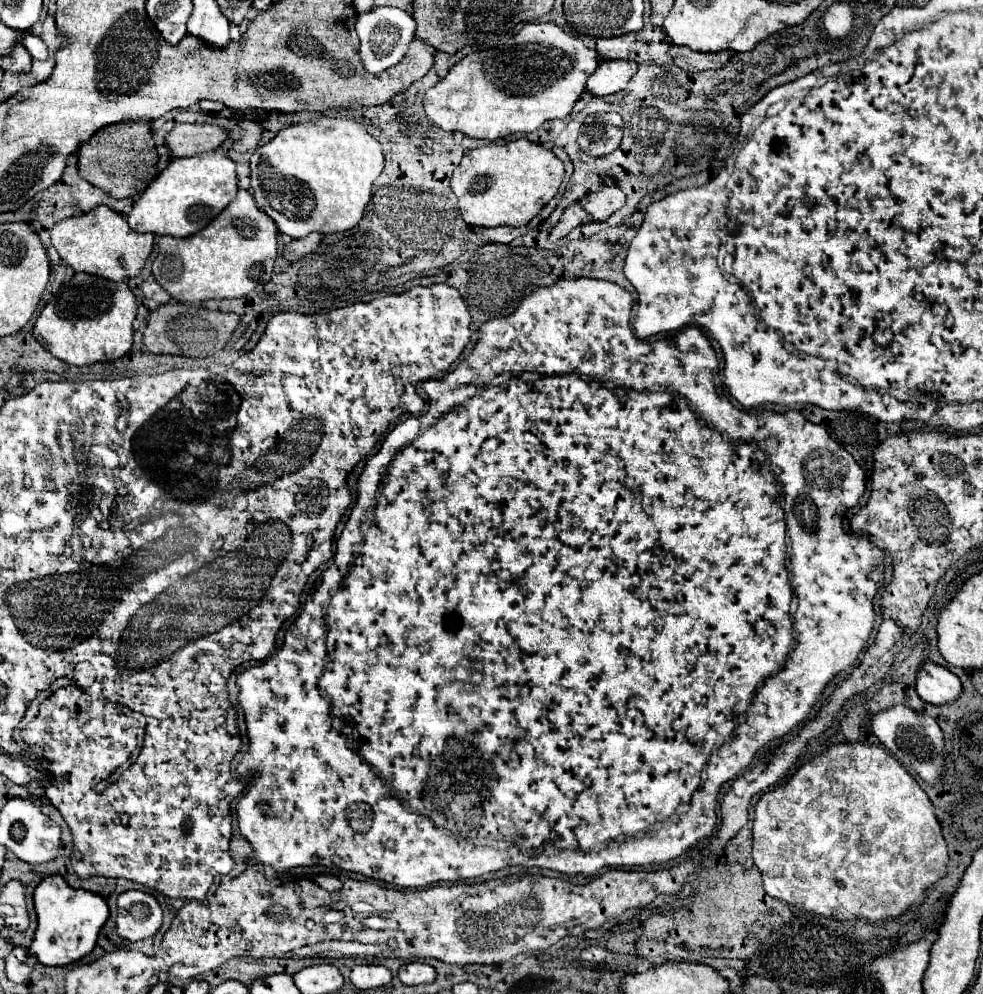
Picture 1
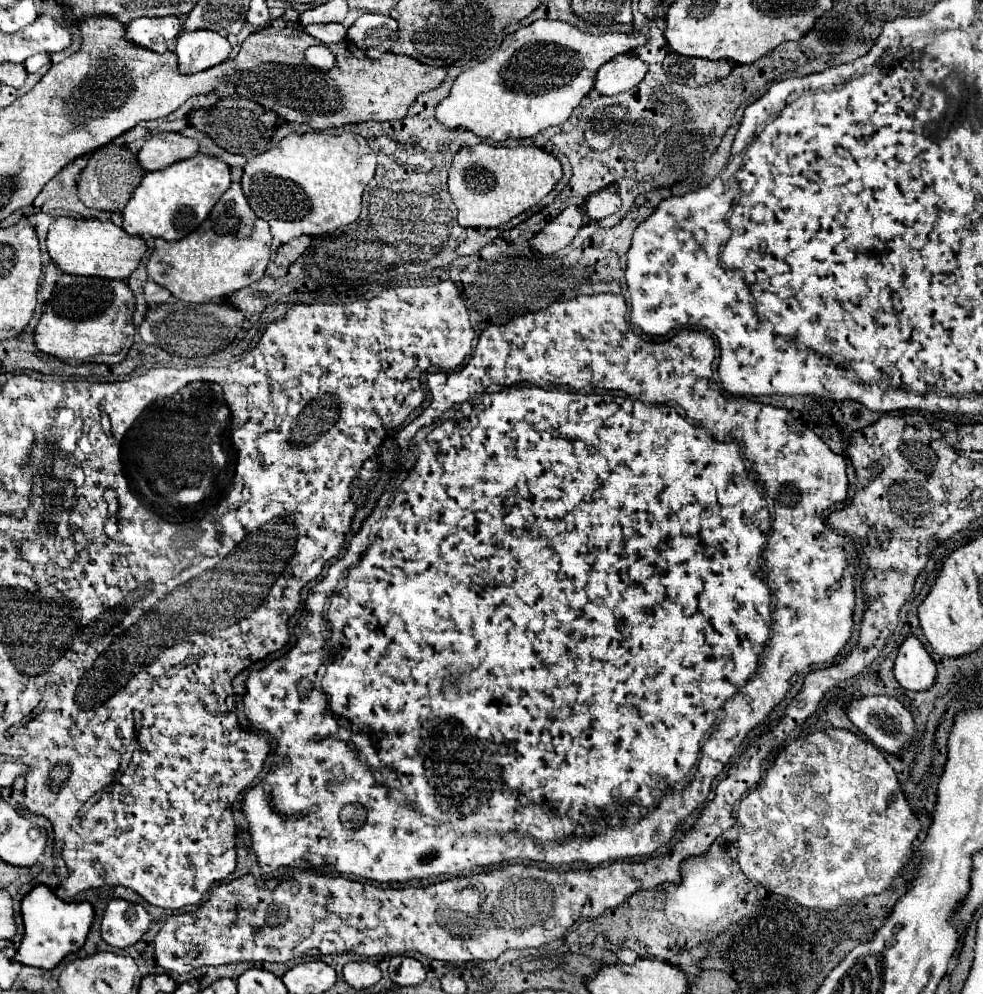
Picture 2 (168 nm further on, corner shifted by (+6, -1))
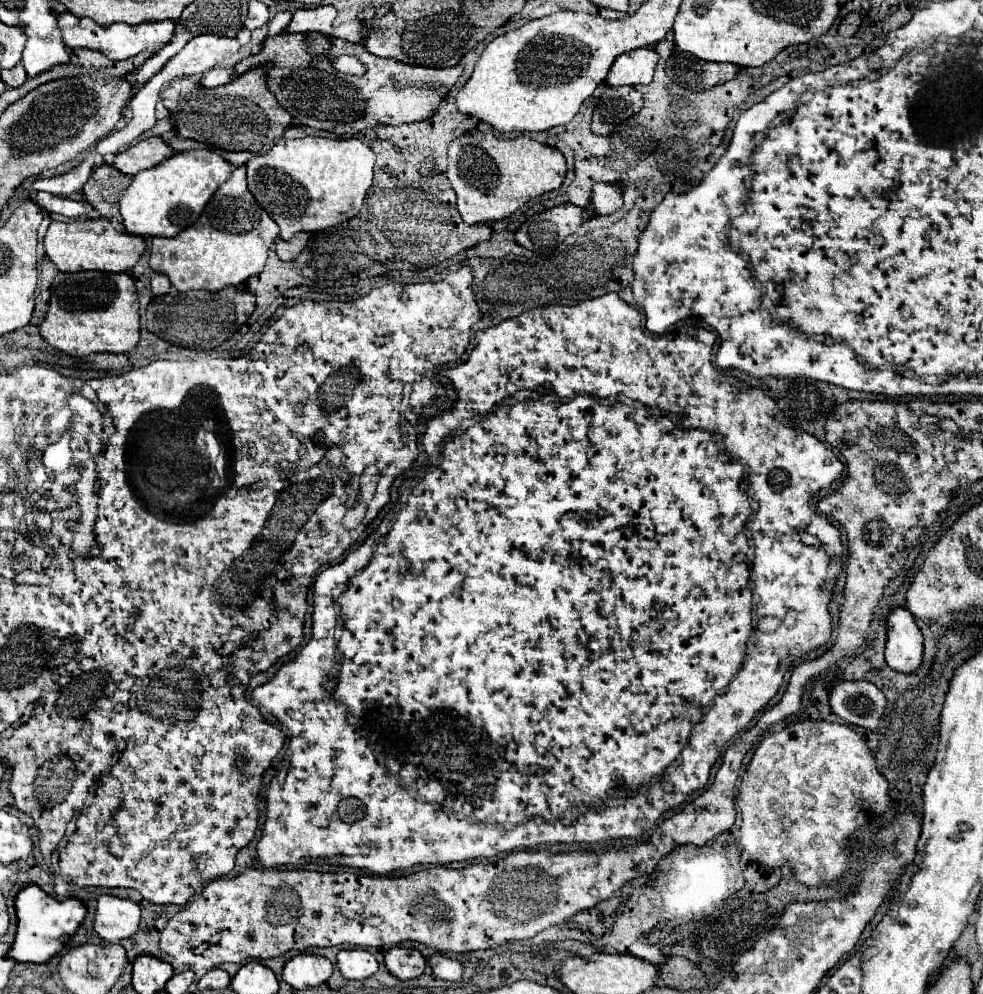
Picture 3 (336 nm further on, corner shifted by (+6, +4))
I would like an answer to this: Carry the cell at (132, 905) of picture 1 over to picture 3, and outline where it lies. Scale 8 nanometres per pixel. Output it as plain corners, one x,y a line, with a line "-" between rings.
110,894
98,896
94,932
106,942
120,942
138,930
140,906
132,900
122,900

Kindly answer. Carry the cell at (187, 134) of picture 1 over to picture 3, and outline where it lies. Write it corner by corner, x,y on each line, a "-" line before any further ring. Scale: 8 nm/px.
152,136
152,138
142,138
132,146
128,146
112,160
112,164
122,174
134,176
146,168
160,164
164,158
170,158
170,154
174,154
174,150
162,138

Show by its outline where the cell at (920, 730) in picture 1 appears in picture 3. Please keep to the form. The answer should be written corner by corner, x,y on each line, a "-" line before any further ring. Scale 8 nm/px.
840,680
830,690
830,708
848,724
876,730
886,710
886,698
872,682

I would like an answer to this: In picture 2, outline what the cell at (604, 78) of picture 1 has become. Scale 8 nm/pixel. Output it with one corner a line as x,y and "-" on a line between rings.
616,55
598,69
594,89
600,95
618,95
634,89
646,75
646,63
636,55

